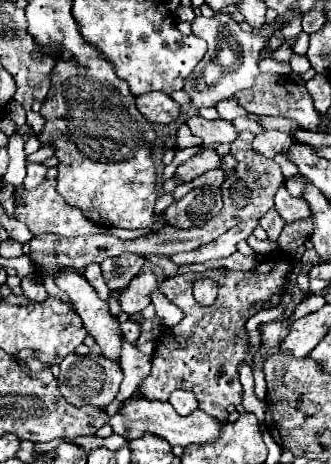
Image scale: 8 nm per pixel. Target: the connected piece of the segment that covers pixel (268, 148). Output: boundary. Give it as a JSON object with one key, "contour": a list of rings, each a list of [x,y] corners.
{"contour":[[[264,130],[262,134],[254,136],[252,148],[256,152],[264,154],[266,158],[274,158],[278,152],[286,150],[292,140],[294,138],[290,134],[284,134],[284,132],[278,132],[278,130]]]}

